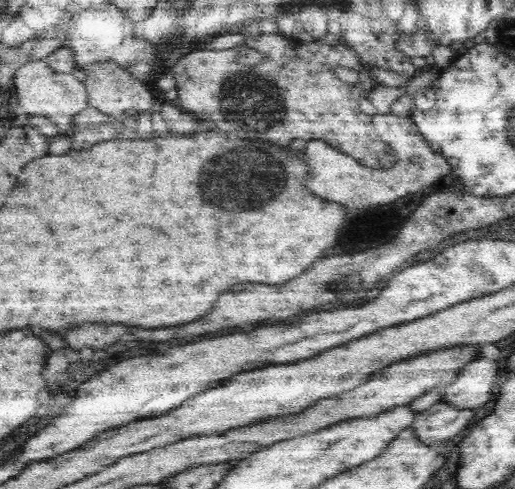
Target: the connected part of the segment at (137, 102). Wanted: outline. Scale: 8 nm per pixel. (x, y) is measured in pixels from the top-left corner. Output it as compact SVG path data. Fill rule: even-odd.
M91 63L83 67L83 84L88 95L88 105L112 116L115 120L127 115L139 115L148 113L155 99L151 94L152 88L145 86L141 81L133 79L133 76L117 67L115 63Z

